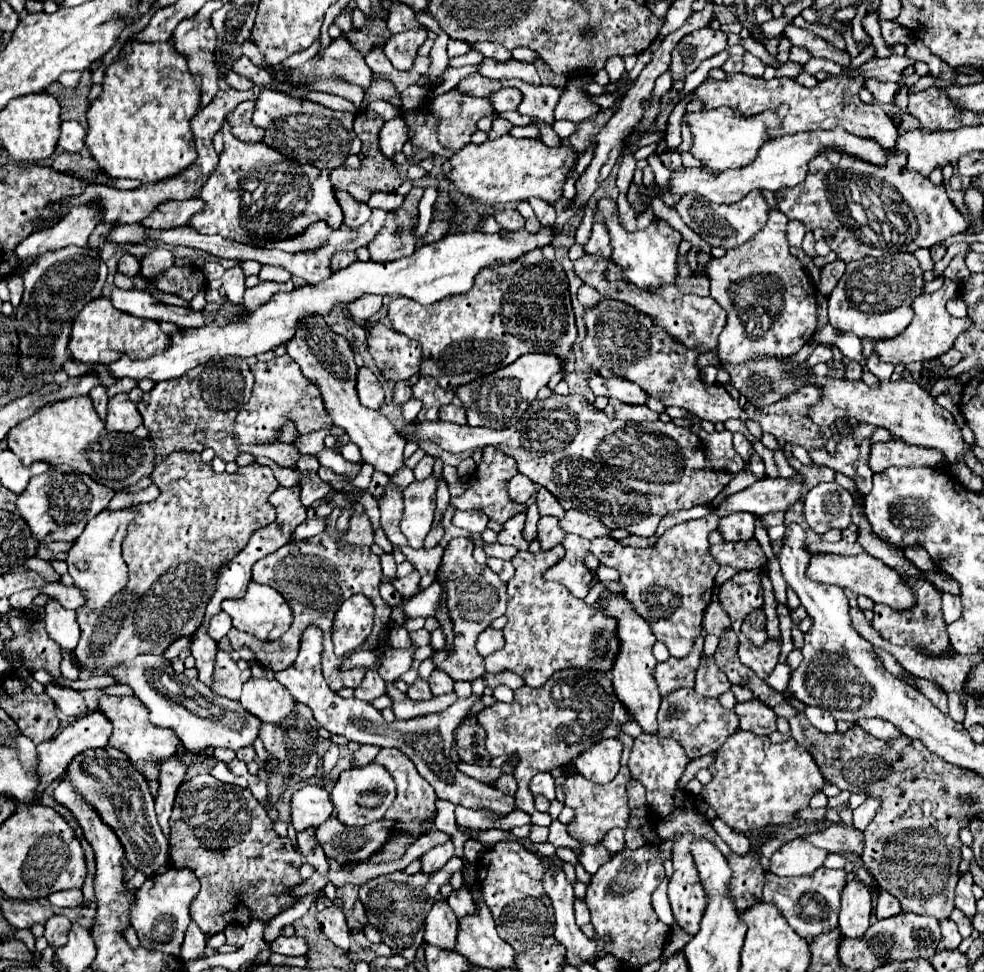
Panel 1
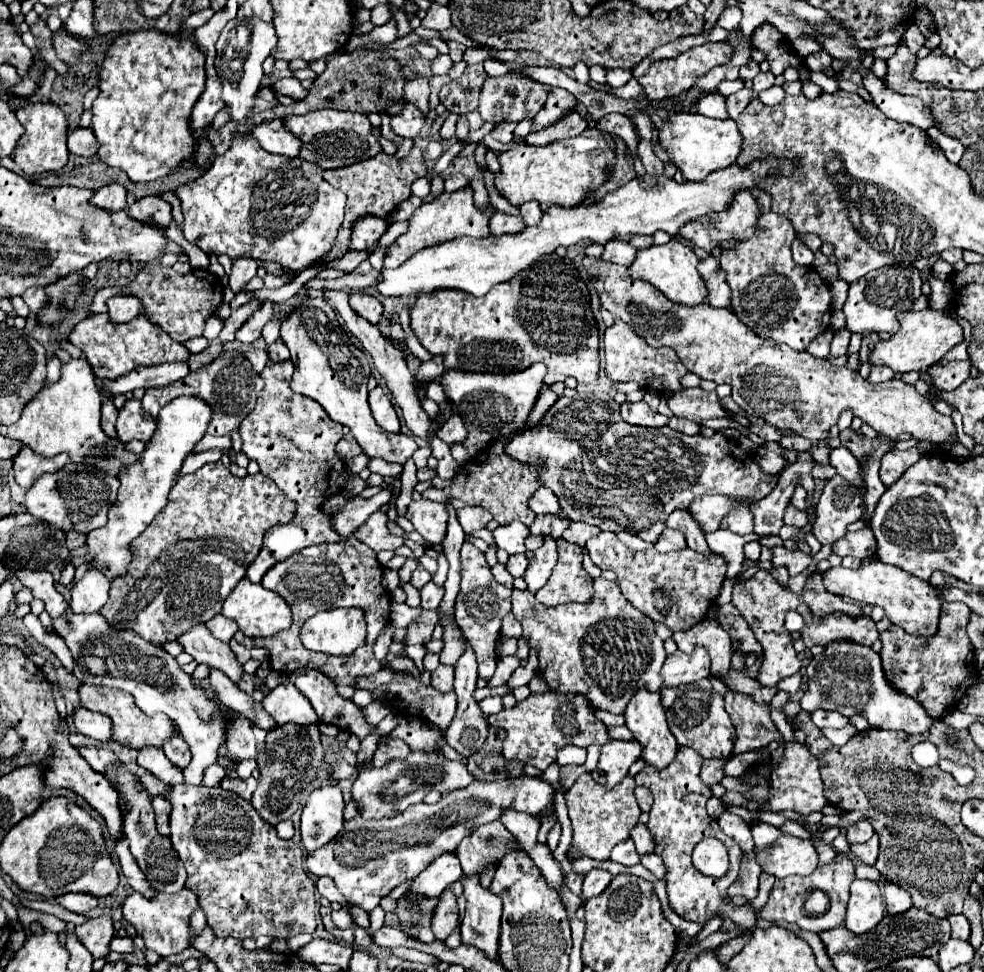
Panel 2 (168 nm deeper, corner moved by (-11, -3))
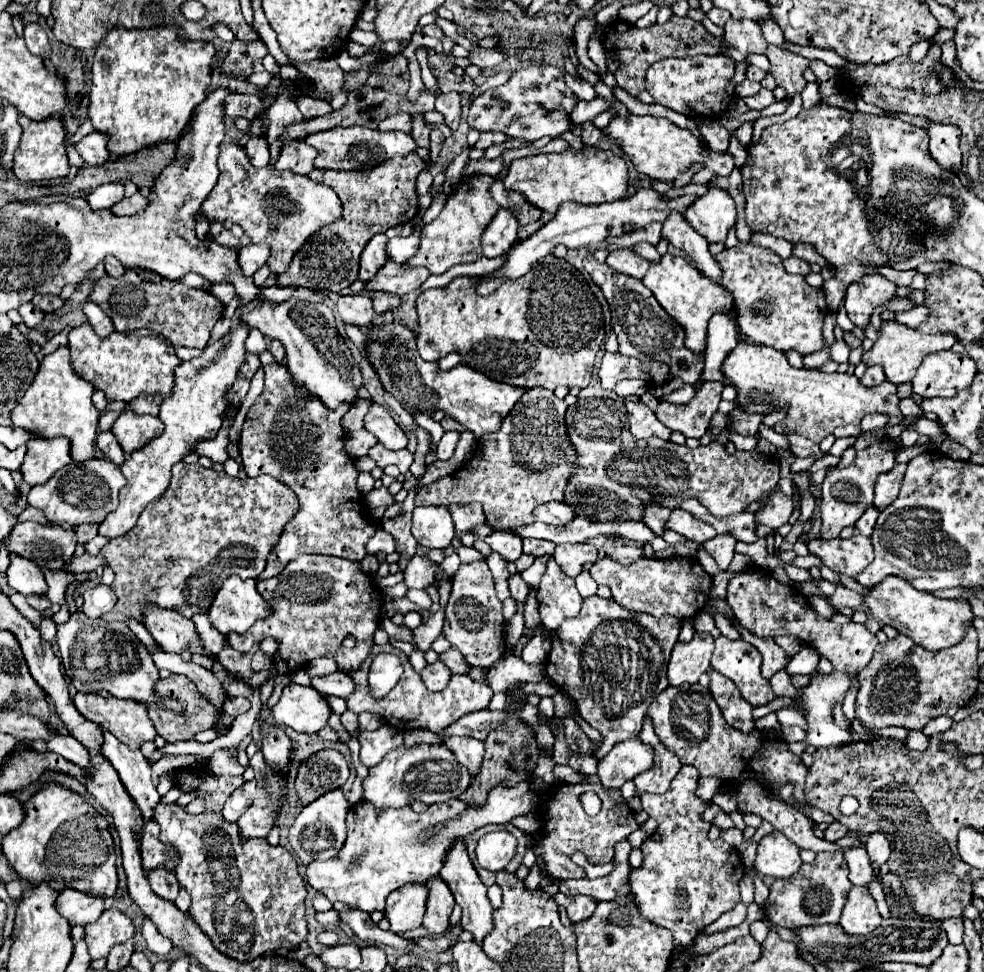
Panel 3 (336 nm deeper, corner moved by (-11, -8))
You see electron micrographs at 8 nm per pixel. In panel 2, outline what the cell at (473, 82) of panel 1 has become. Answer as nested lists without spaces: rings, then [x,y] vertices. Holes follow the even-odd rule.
[[[483,63],[469,65],[459,79],[447,83],[441,89],[439,99],[451,113],[465,115],[467,111],[475,111],[479,105],[481,87],[487,79],[489,79],[489,75],[485,73]]]

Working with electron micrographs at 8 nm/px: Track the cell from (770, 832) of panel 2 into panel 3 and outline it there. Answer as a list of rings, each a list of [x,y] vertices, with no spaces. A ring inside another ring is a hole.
[[[736,827],[721,831],[720,836],[725,842],[729,842],[729,844],[735,848],[743,843],[743,832]]]

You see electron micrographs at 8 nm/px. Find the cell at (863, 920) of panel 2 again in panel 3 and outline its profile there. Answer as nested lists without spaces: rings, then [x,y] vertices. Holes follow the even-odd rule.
[[[851,888],[847,894],[847,904],[843,906],[839,924],[851,936],[863,936],[879,928],[881,916],[875,908],[875,900],[871,898],[867,888]]]

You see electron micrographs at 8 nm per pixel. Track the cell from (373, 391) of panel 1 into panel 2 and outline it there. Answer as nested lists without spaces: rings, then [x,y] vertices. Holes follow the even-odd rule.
[[[375,387],[369,391],[369,405],[371,405],[371,411],[373,411],[373,417],[375,421],[387,429],[387,431],[399,431],[399,419],[397,419],[397,413],[395,413],[395,407],[391,403],[391,399],[387,397],[387,393],[383,391],[383,387]]]

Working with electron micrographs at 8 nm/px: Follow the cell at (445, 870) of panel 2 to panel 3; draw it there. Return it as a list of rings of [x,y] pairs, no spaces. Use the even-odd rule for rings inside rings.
[[[407,884],[407,888],[395,890],[387,896],[385,918],[389,920],[389,930],[395,934],[405,934],[421,926],[423,908],[427,900],[425,884]]]

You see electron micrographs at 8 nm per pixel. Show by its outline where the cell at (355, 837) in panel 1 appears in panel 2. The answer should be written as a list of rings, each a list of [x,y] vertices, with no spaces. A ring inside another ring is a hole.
[[[535,777],[505,779],[497,783],[475,781],[471,787],[445,793],[435,805],[417,803],[391,819],[365,821],[357,815],[351,821],[345,821],[343,831],[331,839],[331,843],[307,855],[307,869],[319,877],[331,877],[349,903],[361,909],[373,909],[379,905],[383,895],[405,879],[417,877],[427,863],[437,859],[441,853],[455,851],[461,839],[475,827],[495,821],[499,817],[499,807],[515,807],[537,815],[553,803],[553,797],[553,785]]]

